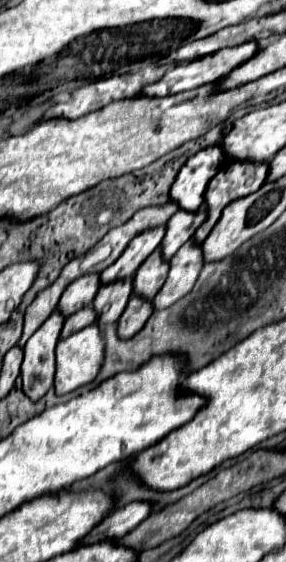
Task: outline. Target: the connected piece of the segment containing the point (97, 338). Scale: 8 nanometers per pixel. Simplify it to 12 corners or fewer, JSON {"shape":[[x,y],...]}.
{"shape":[[91,324],[57,344],[55,394],[101,370],[105,340]]}

